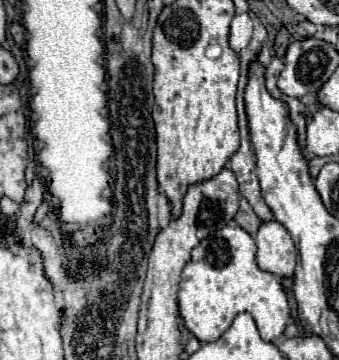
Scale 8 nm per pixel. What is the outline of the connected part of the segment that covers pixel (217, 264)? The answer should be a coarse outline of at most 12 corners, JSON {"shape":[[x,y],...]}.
{"shape":[[223,227],[191,251],[179,313],[201,343],[251,313],[265,341],[287,295],[253,237]]}

